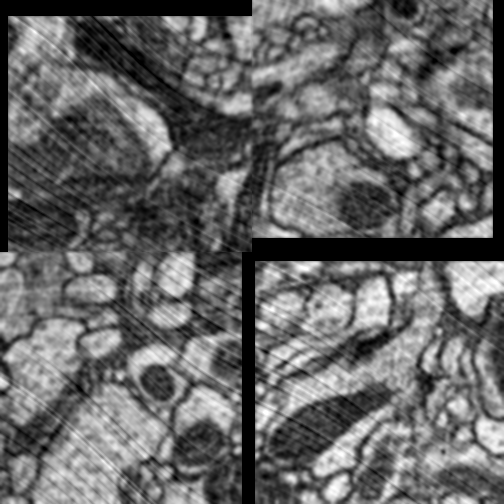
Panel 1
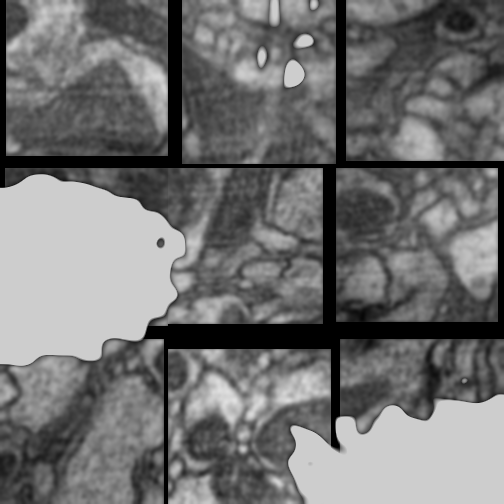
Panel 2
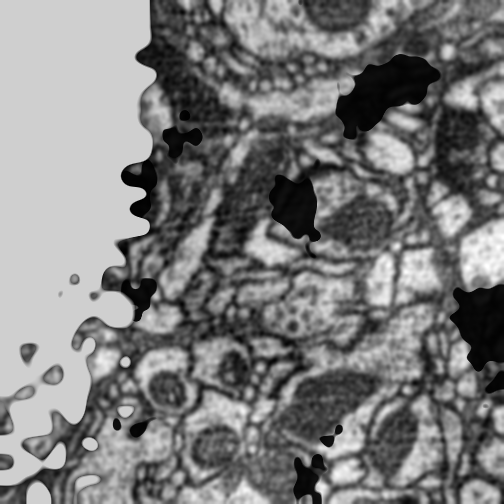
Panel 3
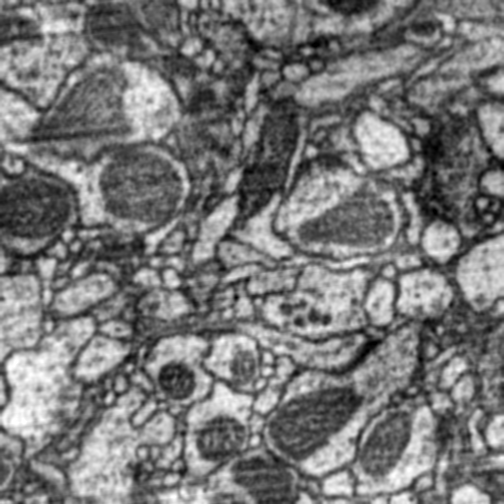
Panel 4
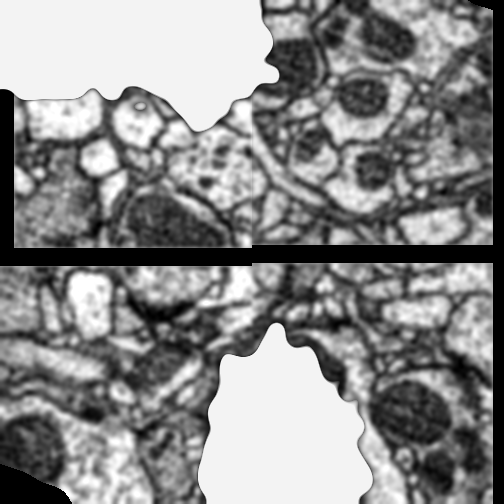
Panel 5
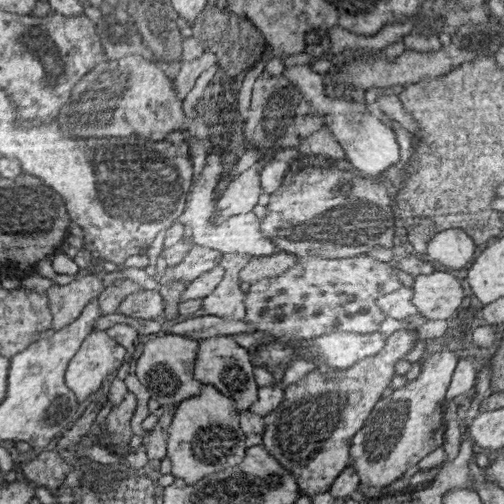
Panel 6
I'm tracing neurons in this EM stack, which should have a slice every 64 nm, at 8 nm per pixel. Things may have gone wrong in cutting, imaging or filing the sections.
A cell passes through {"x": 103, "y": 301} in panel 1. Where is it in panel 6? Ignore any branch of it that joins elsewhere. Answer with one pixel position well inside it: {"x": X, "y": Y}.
{"x": 66, "y": 305}

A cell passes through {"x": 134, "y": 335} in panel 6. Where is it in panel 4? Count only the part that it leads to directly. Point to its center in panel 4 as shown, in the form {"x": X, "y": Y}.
{"x": 118, "y": 328}

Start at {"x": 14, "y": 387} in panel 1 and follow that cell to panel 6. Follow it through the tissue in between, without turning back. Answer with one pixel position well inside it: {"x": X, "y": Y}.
{"x": 38, "y": 407}

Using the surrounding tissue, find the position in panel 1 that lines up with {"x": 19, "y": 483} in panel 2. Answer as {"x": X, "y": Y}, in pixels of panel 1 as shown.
{"x": 0, "y": 478}

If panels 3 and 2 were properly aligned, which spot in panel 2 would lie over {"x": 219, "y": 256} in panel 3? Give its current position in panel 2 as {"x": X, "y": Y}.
{"x": 224, "y": 237}

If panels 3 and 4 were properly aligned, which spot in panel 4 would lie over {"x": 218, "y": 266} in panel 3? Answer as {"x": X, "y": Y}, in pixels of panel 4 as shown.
{"x": 233, "y": 256}

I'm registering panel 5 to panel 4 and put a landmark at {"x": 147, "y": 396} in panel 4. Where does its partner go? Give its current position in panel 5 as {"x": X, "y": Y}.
{"x": 404, "y": 172}

